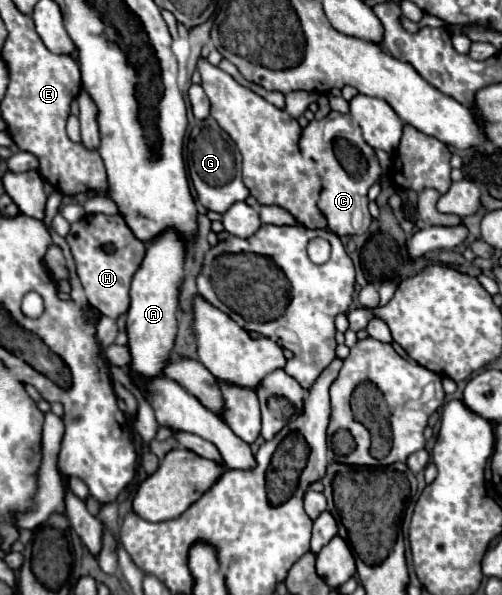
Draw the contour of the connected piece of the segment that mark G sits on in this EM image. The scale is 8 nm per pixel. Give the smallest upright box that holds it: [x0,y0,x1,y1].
[188,124,250,214]

